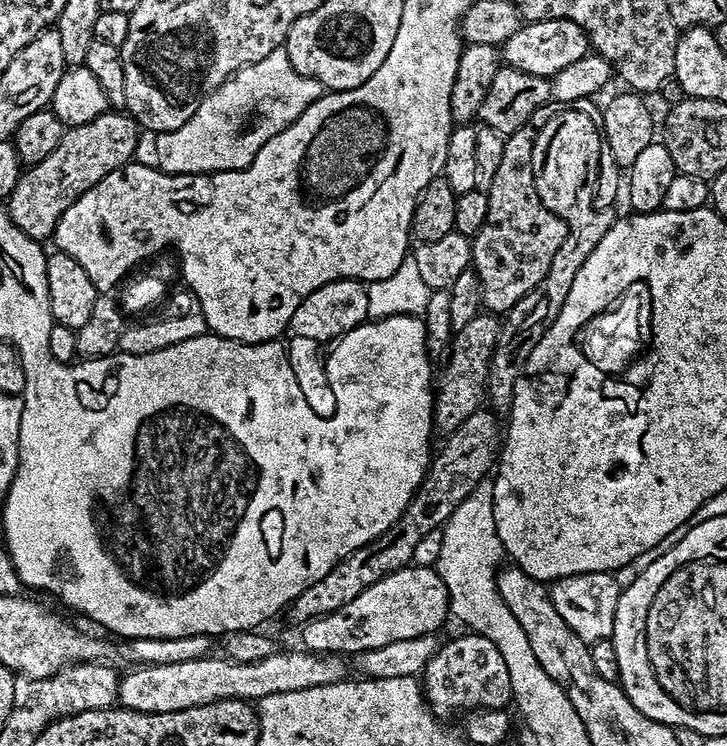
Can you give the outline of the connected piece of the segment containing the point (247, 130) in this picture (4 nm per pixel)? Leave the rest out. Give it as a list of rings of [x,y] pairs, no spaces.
[[[278,47],[266,54],[266,58],[232,73],[226,83],[213,90],[198,110],[178,126],[178,130],[159,133],[158,167],[170,174],[247,168],[274,134],[286,130],[286,126],[293,124],[325,92],[322,82],[298,74],[298,70],[290,66],[287,51]]]

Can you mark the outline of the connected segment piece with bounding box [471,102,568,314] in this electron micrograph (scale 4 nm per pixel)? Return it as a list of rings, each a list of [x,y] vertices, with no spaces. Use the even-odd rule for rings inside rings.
[[[556,102],[543,104],[518,130],[506,137],[502,150],[502,163],[494,174],[487,192],[490,210],[482,230],[478,230],[472,241],[472,262],[477,278],[480,279],[480,302],[489,313],[507,314],[550,270],[554,253],[566,238],[568,225],[556,217],[539,201],[531,168],[531,152],[534,150],[537,129],[544,127],[547,120],[561,112]]]

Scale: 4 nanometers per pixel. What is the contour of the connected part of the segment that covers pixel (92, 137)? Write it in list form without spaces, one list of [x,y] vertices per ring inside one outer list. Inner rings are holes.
[[[109,110],[82,126],[68,128],[62,134],[62,142],[58,142],[58,146],[54,146],[54,151],[46,158],[42,158],[42,162],[31,165],[21,175],[14,190],[6,197],[6,207],[14,226],[22,229],[30,238],[41,242],[47,241],[47,236],[49,239],[55,233],[62,214],[66,214],[66,210],[70,210],[70,206],[74,206],[74,202],[78,198],[82,198],[82,194],[86,194],[86,190],[90,190],[98,182],[102,182],[102,178],[106,178],[106,174],[118,170],[123,164],[127,164],[133,159],[134,146],[138,142],[141,131],[140,125],[133,116],[129,116],[124,110]]]

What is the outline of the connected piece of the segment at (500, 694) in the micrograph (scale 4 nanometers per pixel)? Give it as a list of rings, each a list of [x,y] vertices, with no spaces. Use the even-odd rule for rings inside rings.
[[[467,634],[468,636],[456,636],[453,640],[448,640],[439,645],[436,653],[429,658],[428,663],[424,665],[422,673],[422,691],[424,699],[436,717],[445,718],[452,716],[455,712],[460,712],[463,708],[467,710],[479,710],[482,708],[503,708],[507,709],[513,703],[512,687],[510,686],[510,670],[506,670],[506,662],[490,642],[490,638],[479,634]]]

